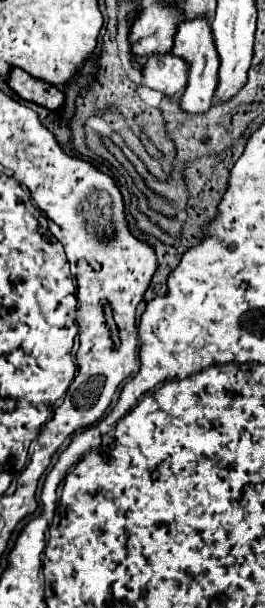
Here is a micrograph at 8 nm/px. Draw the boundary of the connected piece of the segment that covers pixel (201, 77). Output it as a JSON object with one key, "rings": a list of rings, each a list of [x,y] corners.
{"rings":[[[197,16],[193,20],[185,20],[183,24],[179,24],[179,32],[175,34],[175,44],[171,52],[175,52],[177,56],[183,56],[185,60],[191,60],[189,82],[187,82],[185,94],[181,96],[181,108],[191,114],[209,110],[209,104],[213,102],[211,98],[215,96],[215,90],[219,84],[219,54],[215,48],[213,32],[211,32],[211,18]]]}

